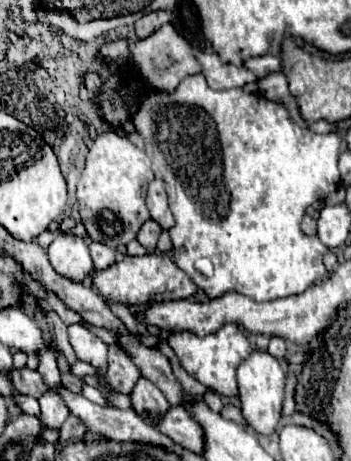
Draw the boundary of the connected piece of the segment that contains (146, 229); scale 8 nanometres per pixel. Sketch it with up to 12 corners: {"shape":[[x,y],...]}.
{"shape":[[148,219],[138,231],[142,247],[156,249],[162,227]]}

